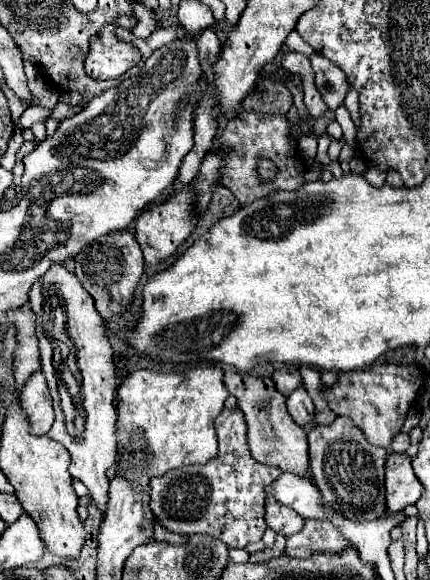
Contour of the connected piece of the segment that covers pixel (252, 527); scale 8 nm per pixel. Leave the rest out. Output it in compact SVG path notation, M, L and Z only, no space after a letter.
M224 408L220 416L216 418L216 434L218 434L218 454L206 462L204 466L182 466L176 470L170 470L162 476L156 476L150 480L150 508L154 512L154 518L160 526L164 526L170 532L178 532L182 536L192 534L208 534L222 540L228 548L244 548L250 542L262 540L266 532L264 522L264 506L266 496L264 488L270 486L278 476L278 468L270 468L266 464L258 464L250 452L248 452L248 440L246 440L246 422L242 418L240 410L228 410Z

